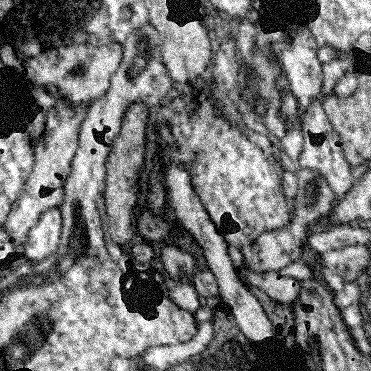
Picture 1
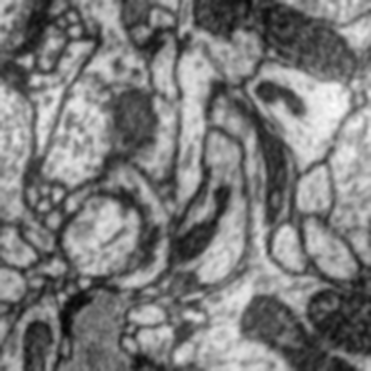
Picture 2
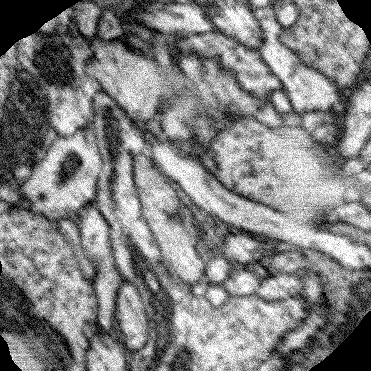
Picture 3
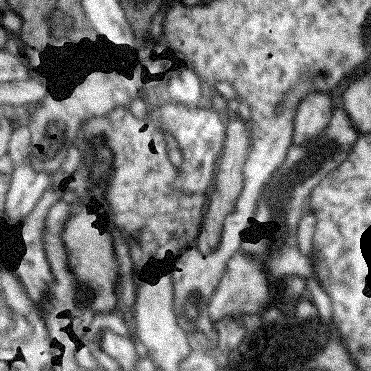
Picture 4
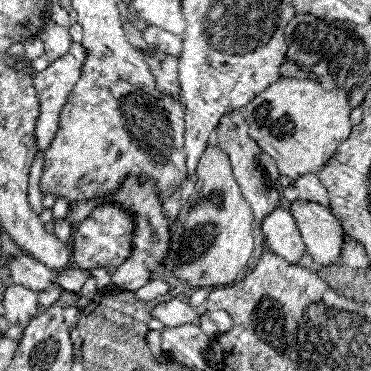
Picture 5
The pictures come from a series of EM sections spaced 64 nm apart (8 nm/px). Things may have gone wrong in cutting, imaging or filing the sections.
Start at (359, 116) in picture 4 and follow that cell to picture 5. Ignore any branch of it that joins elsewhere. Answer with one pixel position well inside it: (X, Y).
(320, 231)

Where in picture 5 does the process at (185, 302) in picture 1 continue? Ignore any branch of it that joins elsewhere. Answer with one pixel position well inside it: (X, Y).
(185, 343)

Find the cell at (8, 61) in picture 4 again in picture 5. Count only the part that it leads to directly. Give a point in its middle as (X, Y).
(19, 304)

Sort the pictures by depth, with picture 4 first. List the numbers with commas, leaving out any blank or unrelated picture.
4, 1, 3, 2, 5

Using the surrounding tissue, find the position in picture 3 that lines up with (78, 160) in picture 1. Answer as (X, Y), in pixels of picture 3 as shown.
(119, 229)

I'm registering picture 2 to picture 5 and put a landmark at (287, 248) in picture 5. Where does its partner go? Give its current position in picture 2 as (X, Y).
(284, 259)

